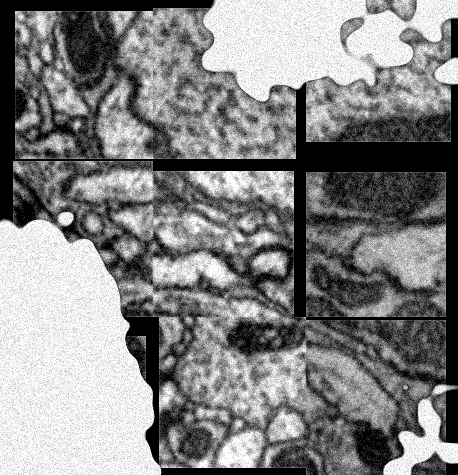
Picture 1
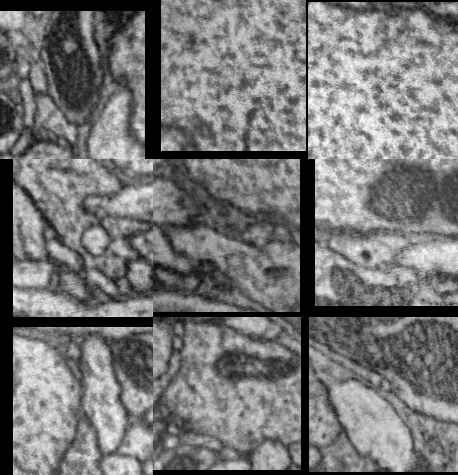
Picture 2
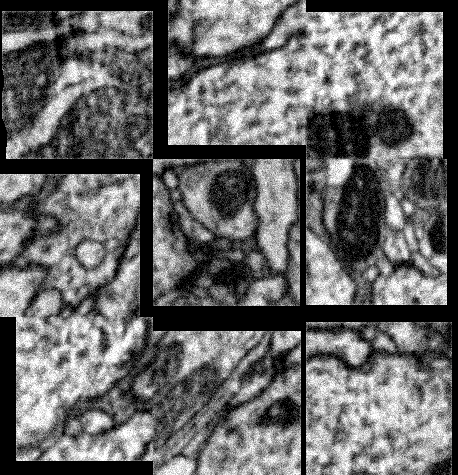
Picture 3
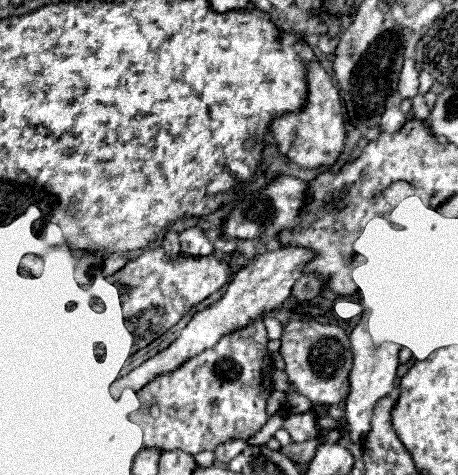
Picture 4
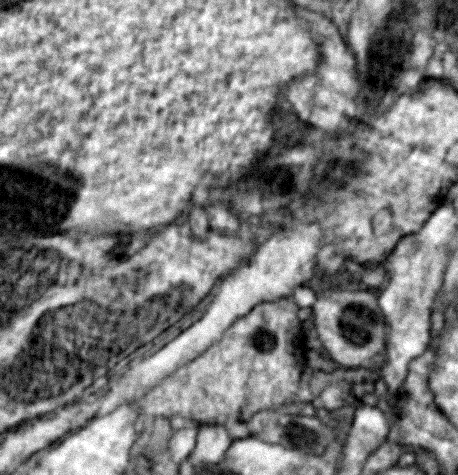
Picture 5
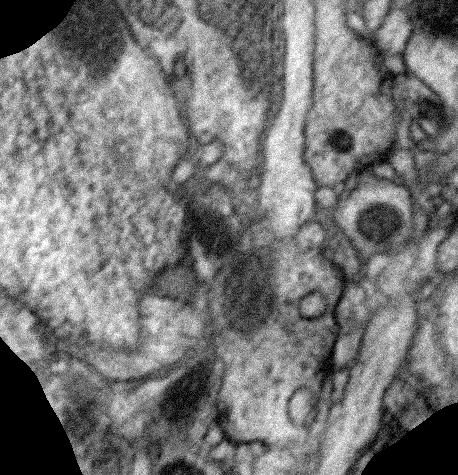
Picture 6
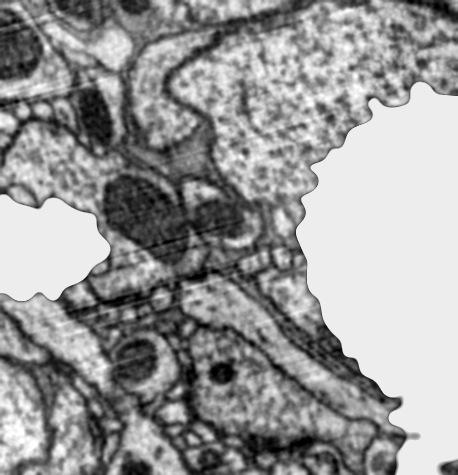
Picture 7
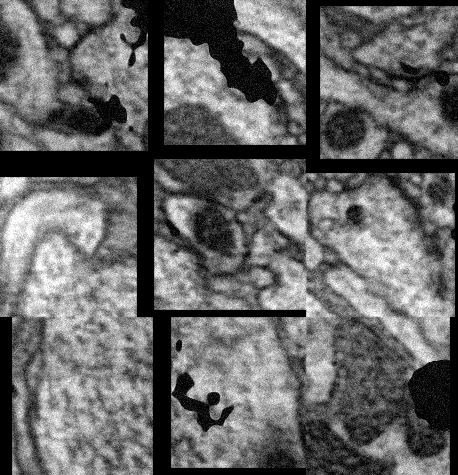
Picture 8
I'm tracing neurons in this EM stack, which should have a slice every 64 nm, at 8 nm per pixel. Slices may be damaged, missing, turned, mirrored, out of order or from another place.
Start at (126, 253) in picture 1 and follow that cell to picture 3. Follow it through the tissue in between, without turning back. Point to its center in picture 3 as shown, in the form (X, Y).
(47, 305)

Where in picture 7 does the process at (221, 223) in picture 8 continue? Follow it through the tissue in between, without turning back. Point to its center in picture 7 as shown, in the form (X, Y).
(223, 224)

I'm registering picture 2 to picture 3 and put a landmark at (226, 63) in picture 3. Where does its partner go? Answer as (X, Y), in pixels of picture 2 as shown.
(390, 8)

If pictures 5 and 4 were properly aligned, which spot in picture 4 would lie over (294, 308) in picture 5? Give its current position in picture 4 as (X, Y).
(263, 339)

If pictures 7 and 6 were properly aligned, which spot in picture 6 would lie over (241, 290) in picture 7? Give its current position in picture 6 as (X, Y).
(263, 169)

